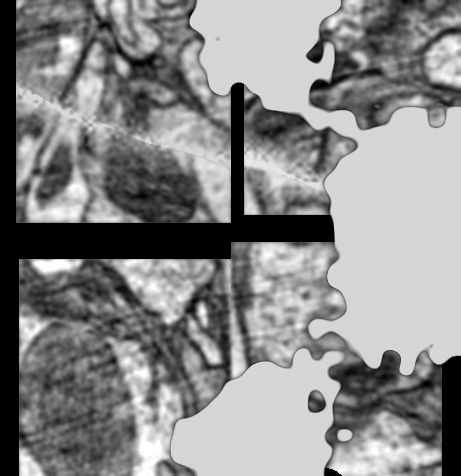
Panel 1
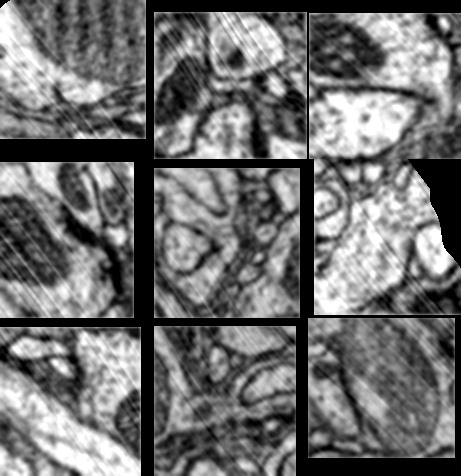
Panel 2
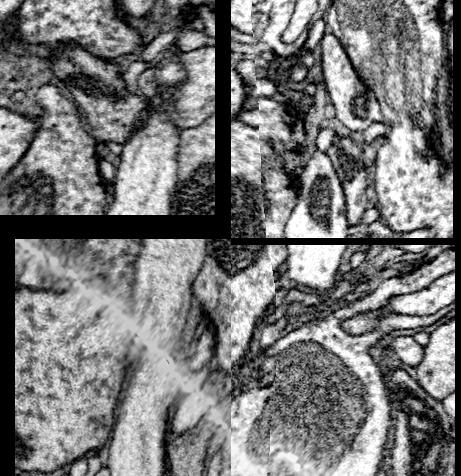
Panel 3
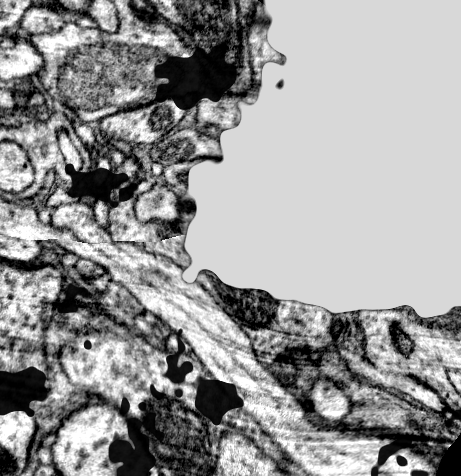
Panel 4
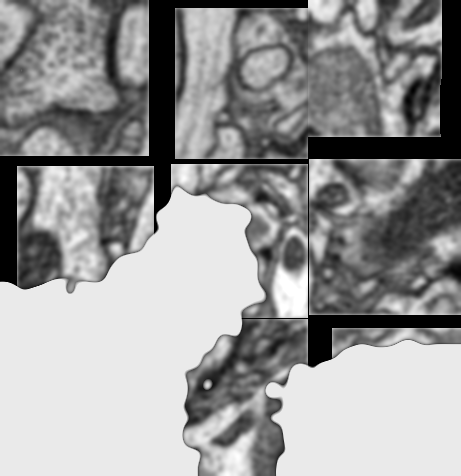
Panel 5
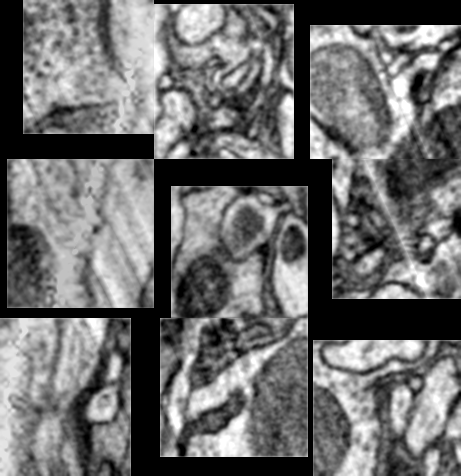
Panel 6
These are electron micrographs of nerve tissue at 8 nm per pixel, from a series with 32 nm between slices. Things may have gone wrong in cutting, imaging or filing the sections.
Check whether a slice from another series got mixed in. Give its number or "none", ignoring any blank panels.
none

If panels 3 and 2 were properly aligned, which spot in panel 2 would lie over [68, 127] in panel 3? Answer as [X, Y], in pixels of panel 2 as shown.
[440, 81]

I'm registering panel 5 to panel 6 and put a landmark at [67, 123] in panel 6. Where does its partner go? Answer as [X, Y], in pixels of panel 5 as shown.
[62, 123]

